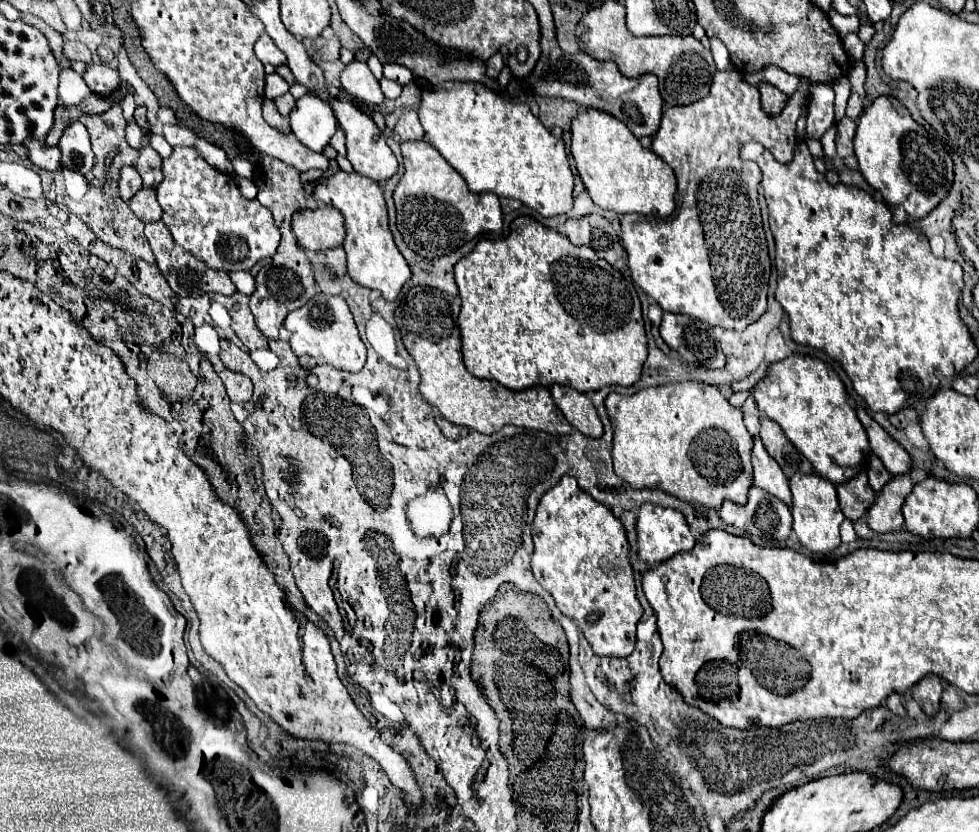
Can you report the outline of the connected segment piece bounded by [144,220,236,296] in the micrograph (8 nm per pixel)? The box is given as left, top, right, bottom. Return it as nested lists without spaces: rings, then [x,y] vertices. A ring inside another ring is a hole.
[[[152,222],[152,224],[146,224],[144,228],[144,236],[148,238],[150,246],[152,246],[152,252],[156,256],[156,264],[162,272],[162,276],[166,278],[166,282],[170,284],[170,288],[178,294],[178,296],[200,296],[200,294],[208,294],[208,292],[218,292],[218,294],[234,294],[236,292],[236,286],[234,282],[230,280],[228,272],[224,270],[212,270],[208,268],[202,260],[196,260],[192,254],[188,254],[186,250],[182,250],[170,230],[164,226],[164,222]]]

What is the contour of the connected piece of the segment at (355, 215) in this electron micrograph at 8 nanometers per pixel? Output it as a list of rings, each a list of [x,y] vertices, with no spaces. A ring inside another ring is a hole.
[[[336,172],[334,176],[324,178],[322,182],[316,184],[314,198],[320,204],[338,208],[346,218],[344,250],[348,256],[350,276],[366,288],[380,290],[386,300],[396,300],[402,286],[412,278],[412,270],[404,260],[402,252],[398,250],[398,246],[394,244],[394,236],[388,228],[388,214],[382,188],[362,174]]]

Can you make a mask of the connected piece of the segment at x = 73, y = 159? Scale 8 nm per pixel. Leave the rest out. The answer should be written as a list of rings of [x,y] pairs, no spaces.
[[[72,122],[62,138],[60,138],[60,150],[62,150],[62,166],[88,174],[92,170],[94,154],[90,148],[90,136],[86,126],[80,122]]]

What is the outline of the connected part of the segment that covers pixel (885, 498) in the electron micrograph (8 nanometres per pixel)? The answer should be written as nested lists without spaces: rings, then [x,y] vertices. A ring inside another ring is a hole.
[[[908,474],[894,476],[882,492],[876,496],[872,510],[868,510],[868,526],[876,532],[894,532],[904,526],[902,504],[912,492],[912,482]]]

